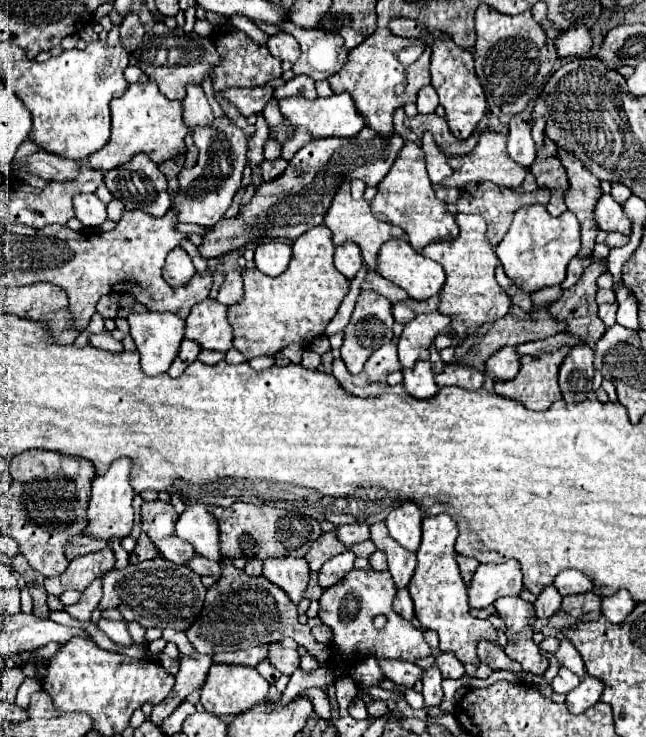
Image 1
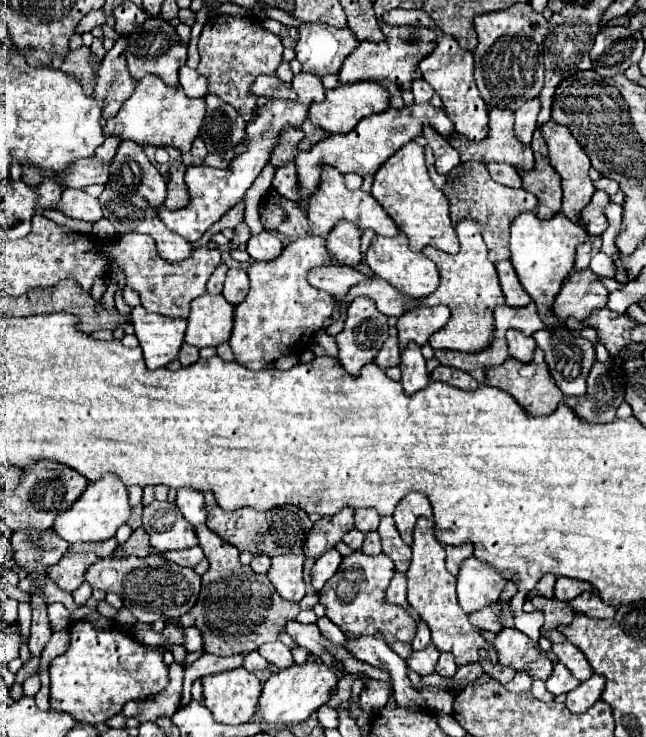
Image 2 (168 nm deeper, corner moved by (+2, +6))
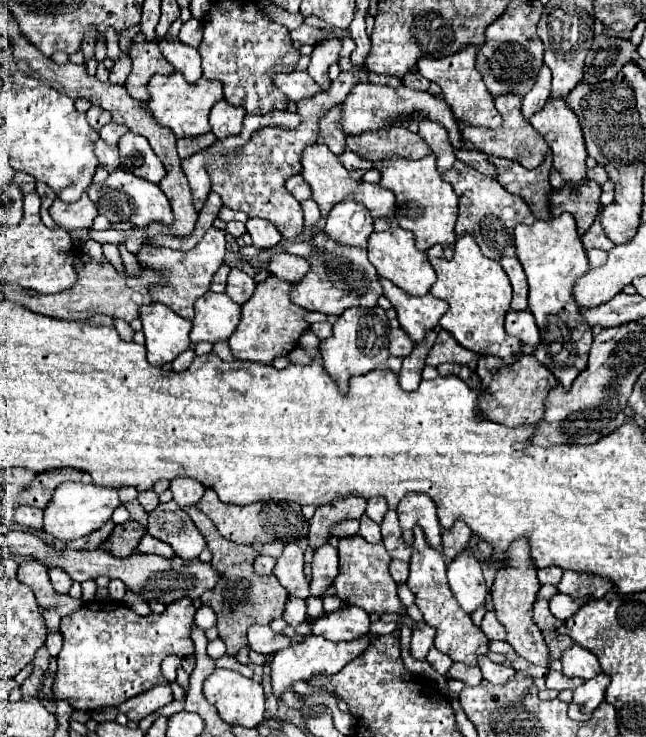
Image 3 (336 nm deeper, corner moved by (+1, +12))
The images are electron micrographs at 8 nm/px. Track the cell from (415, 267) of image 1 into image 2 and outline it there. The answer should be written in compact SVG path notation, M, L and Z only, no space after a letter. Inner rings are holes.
M401 232L397 236L393 236L393 238L375 236L371 240L369 250L367 250L365 262L373 270L375 276L387 280L397 290L401 290L403 294L407 294L411 298L425 298L429 292L433 292L439 286L439 270L437 270L437 266L429 258L425 258L421 252L411 252L409 246L407 246L407 238Z

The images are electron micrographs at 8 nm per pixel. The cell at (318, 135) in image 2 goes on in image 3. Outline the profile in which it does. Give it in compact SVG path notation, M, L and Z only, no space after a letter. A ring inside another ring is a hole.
M336 104L320 119L317 138L317 143L326 144L334 154L346 150L346 134L338 128L338 120L342 120L342 104Z

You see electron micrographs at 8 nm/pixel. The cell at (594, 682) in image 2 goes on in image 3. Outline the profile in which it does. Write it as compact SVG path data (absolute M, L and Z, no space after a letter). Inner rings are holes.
M598 674L592 680L586 680L582 686L574 690L574 702L580 706L582 712L594 712L604 702L608 684L610 684L610 676L606 674Z

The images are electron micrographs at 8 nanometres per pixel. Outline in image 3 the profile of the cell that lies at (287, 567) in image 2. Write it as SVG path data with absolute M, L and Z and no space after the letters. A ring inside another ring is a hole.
M286 544L282 556L278 558L278 564L274 568L274 576L278 582L288 590L290 596L308 598L308 582L304 576L304 556L298 544Z

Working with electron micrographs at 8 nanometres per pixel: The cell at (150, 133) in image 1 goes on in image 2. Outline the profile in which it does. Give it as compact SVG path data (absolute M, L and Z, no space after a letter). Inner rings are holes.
M147 74L143 76L137 84L135 84L135 92L131 94L131 98L127 98L119 112L107 120L105 124L105 134L107 136L117 136L119 140L135 140L141 146L171 146L177 148L179 152L189 152L191 150L191 142L199 136L199 128L201 128L201 120L205 114L205 100L203 98L187 98L185 92L175 86L167 86L159 76L155 74Z

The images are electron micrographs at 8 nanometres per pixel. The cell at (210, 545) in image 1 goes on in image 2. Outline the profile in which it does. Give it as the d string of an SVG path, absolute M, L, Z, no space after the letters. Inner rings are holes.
M179 488L177 490L177 508L181 510L183 518L191 524L191 526L201 526L207 520L207 510L205 510L205 502L203 502L203 494L199 490L191 490L191 488Z

